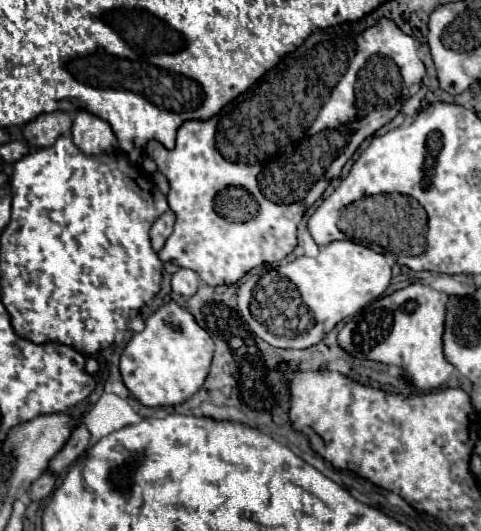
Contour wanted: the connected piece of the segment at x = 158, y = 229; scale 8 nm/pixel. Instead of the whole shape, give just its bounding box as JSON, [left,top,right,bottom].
[151,211,175,251]

